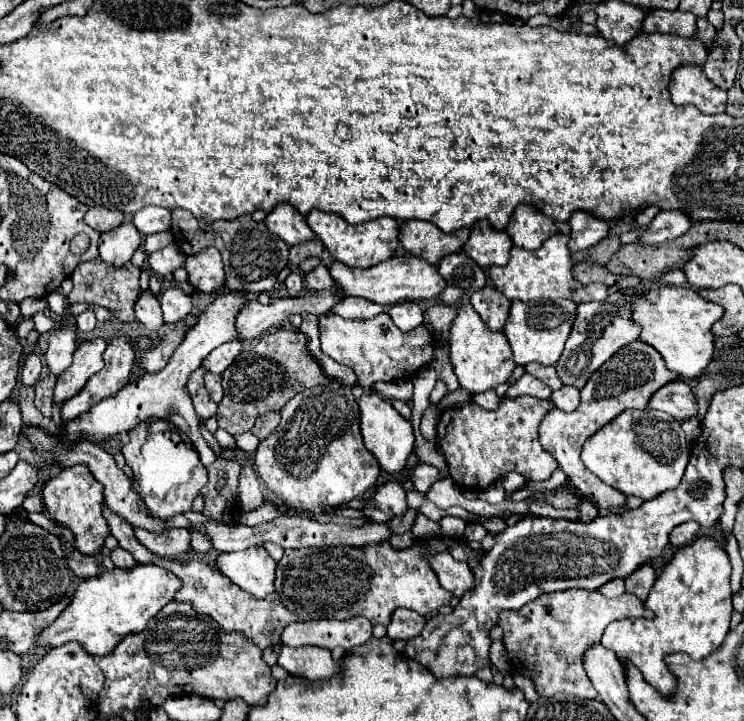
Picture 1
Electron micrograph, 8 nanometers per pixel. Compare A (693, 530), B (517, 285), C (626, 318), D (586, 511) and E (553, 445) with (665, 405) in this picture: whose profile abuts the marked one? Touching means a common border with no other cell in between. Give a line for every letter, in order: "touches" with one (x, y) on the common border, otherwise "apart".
A: apart
B: apart
C: apart
D: apart
E: touches (660, 388)

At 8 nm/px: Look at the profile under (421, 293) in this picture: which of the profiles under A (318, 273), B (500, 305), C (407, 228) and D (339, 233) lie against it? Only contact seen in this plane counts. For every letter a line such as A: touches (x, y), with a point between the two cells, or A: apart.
A: touches (331, 276)
B: apart
C: touches (424, 260)
D: touches (363, 268)

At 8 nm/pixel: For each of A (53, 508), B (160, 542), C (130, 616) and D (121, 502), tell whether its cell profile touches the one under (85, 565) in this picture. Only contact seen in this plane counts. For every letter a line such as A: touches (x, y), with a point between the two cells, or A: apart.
A: touches (83, 554)
B: apart
C: touches (92, 577)
D: apart

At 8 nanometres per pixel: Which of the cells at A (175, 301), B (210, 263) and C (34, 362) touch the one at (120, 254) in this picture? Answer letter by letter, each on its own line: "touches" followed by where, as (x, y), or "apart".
A: apart
B: apart
C: apart

